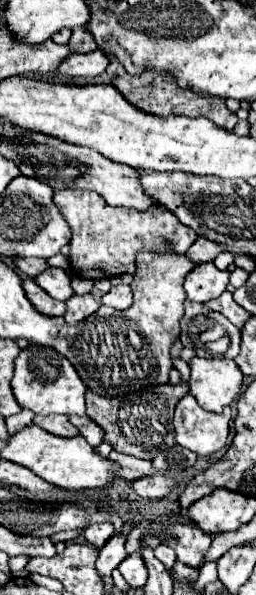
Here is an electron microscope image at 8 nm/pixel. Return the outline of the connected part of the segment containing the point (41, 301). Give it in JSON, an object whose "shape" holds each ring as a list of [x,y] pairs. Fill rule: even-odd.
{"shape":[[[24,278],[22,284],[24,284],[26,298],[32,302],[32,306],[40,314],[46,314],[46,316],[56,318],[56,316],[62,316],[66,312],[66,304],[64,302],[56,302],[54,298],[50,298],[48,294],[44,294],[44,290],[40,290],[40,286],[36,286],[32,282],[32,278]]]}

